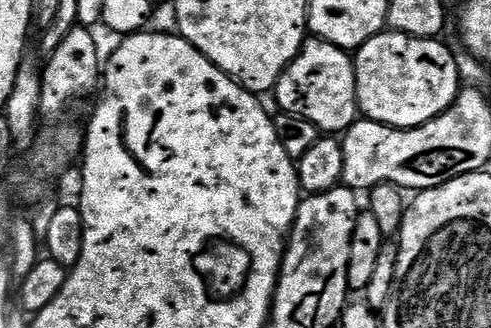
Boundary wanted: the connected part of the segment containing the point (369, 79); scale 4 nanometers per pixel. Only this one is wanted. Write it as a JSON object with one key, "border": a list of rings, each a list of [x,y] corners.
{"border":[[[385,30],[355,49],[359,115],[385,128],[421,128],[446,111],[456,101],[462,81],[456,65],[457,53],[452,53],[442,41]]]}

